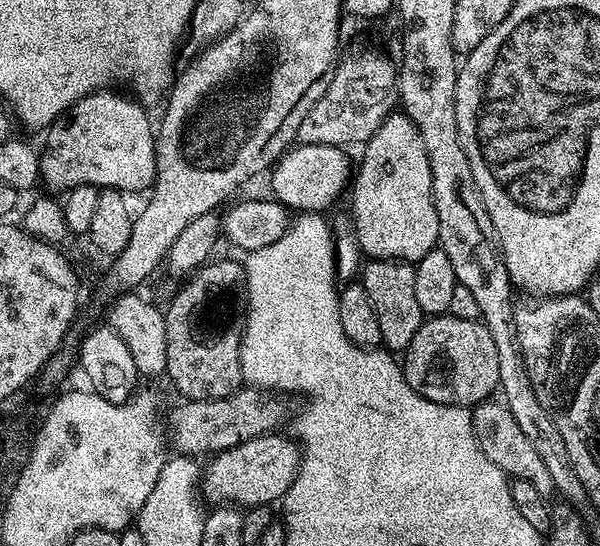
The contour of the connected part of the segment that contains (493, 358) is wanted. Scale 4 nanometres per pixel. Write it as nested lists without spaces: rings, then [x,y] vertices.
[[[449,312],[423,321],[416,336],[412,336],[412,344],[404,351],[400,365],[406,383],[436,404],[473,408],[498,390],[500,356],[492,332],[480,320],[460,320]]]

